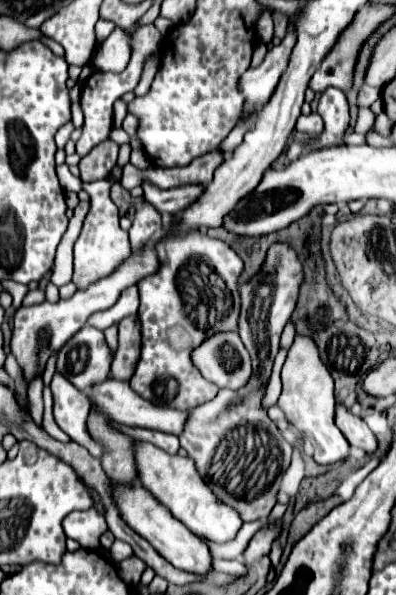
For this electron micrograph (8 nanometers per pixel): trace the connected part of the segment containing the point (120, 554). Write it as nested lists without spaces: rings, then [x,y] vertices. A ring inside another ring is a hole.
[[[116,539],[109,549],[112,560],[119,563],[133,555],[133,549],[128,543]]]

